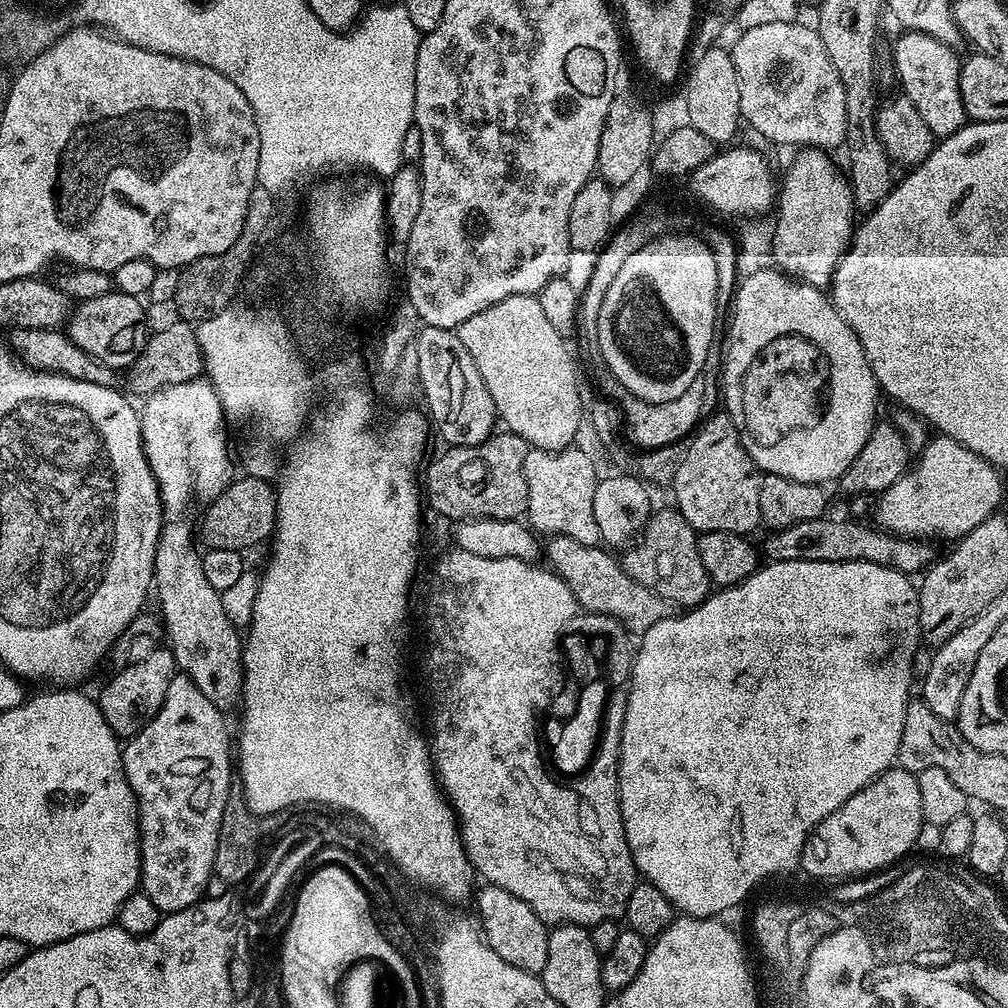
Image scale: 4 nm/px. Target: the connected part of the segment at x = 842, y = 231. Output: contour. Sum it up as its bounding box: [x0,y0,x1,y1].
[772,148,852,290]

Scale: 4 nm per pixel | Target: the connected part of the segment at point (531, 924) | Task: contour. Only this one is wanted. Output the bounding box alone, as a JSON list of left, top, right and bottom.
[475,884,549,974]

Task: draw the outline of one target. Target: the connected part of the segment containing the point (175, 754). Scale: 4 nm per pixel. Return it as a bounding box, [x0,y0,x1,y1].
[122,674,234,914]

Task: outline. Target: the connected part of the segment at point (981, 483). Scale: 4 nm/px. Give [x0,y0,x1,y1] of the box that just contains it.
[874,435,1004,542]

